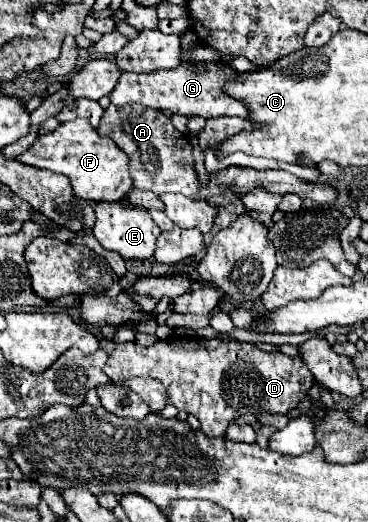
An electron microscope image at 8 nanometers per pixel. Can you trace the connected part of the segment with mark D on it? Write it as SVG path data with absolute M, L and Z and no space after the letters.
M175 336L158 340L156 344L144 348L136 342L130 344L116 344L112 354L108 356L108 362L104 366L104 374L112 382L122 382L126 378L134 376L148 376L156 378L164 384L168 392L168 402L174 404L178 410L186 410L188 414L194 414L200 424L202 432L206 436L218 438L226 432L230 422L242 414L288 414L298 406L298 402L306 396L306 392L312 388L314 376L308 372L306 364L296 356L286 356L282 352L262 352L254 344L246 342L220 342L220 340L186 340Z

